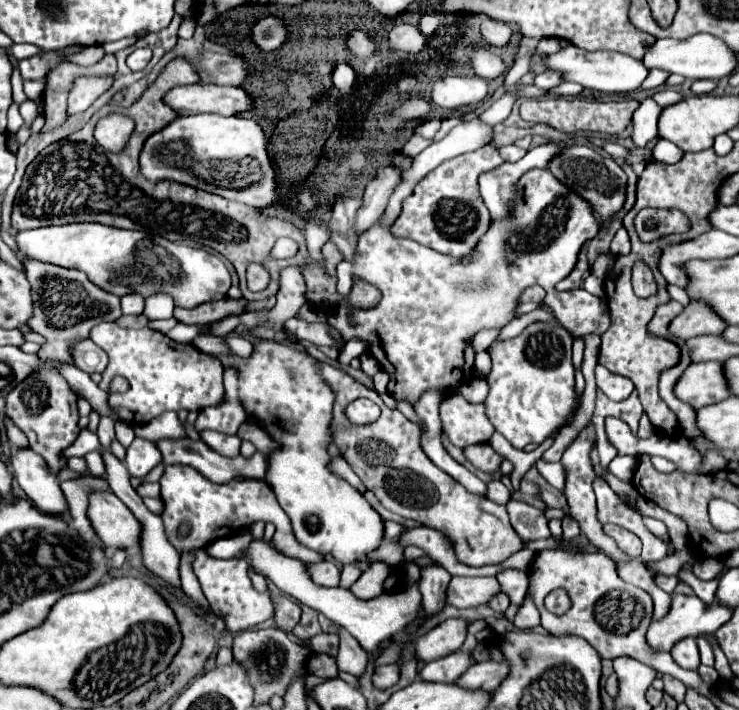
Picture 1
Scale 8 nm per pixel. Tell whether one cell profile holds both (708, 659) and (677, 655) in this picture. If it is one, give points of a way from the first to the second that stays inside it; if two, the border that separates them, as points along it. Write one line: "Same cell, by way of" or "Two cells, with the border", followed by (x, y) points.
Two cells, with the border (696, 638), (698, 651), (701, 657), (701, 663)

